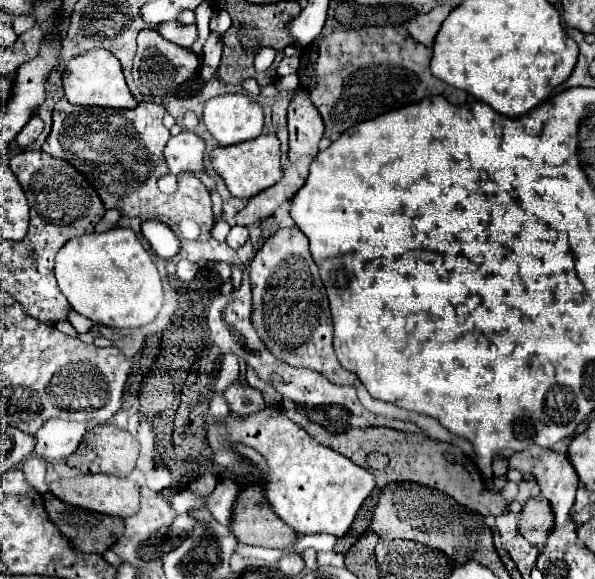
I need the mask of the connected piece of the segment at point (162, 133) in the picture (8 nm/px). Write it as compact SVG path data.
M64 97L56 103L52 113L52 131L48 139L44 141L42 149L50 153L52 157L64 159L72 163L80 173L86 175L86 179L96 185L96 191L100 199L104 201L106 209L120 209L126 217L158 217L170 223L180 223L182 219L192 219L200 225L202 233L210 233L214 219L212 219L212 205L210 205L210 193L204 189L204 185L188 173L180 173L180 187L176 193L166 195L158 189L158 179L168 175L168 167L164 161L164 147L170 139L168 129L162 125L164 107L156 103L140 101L134 109L104 109L104 107L80 107L70 105Z

